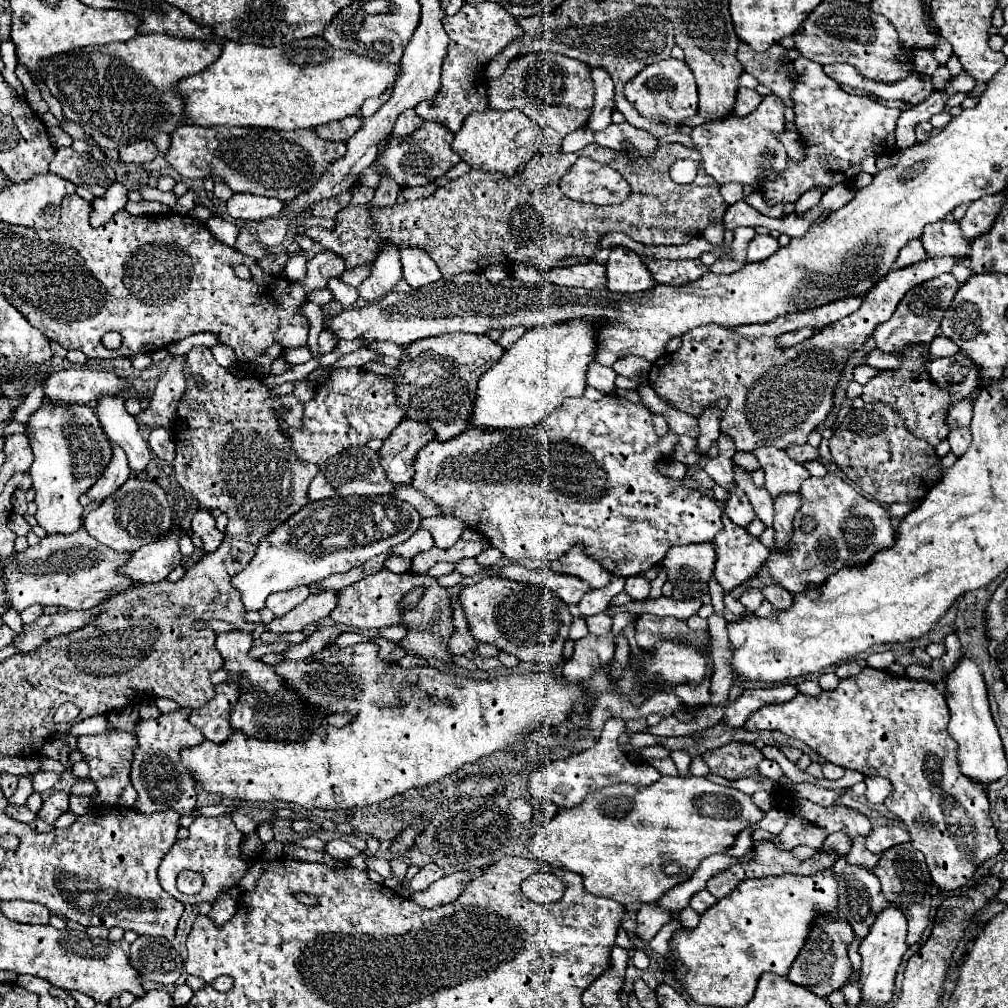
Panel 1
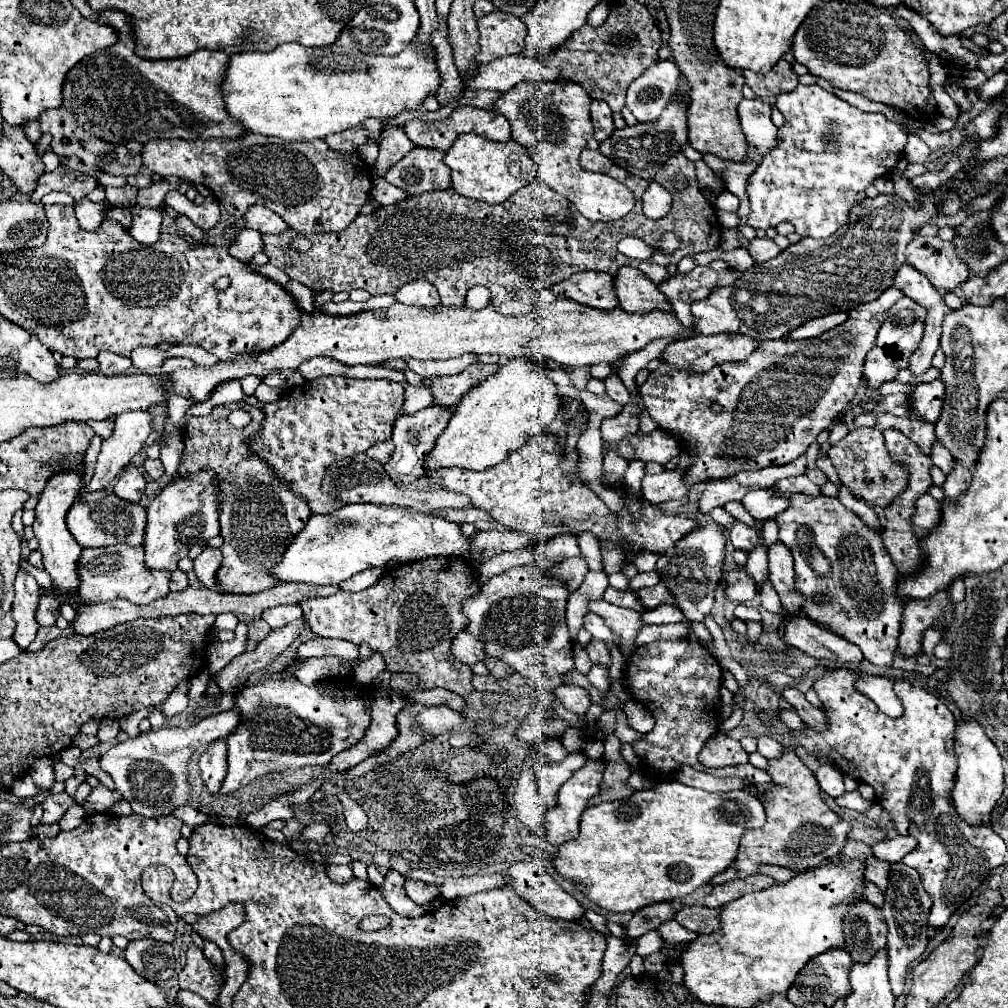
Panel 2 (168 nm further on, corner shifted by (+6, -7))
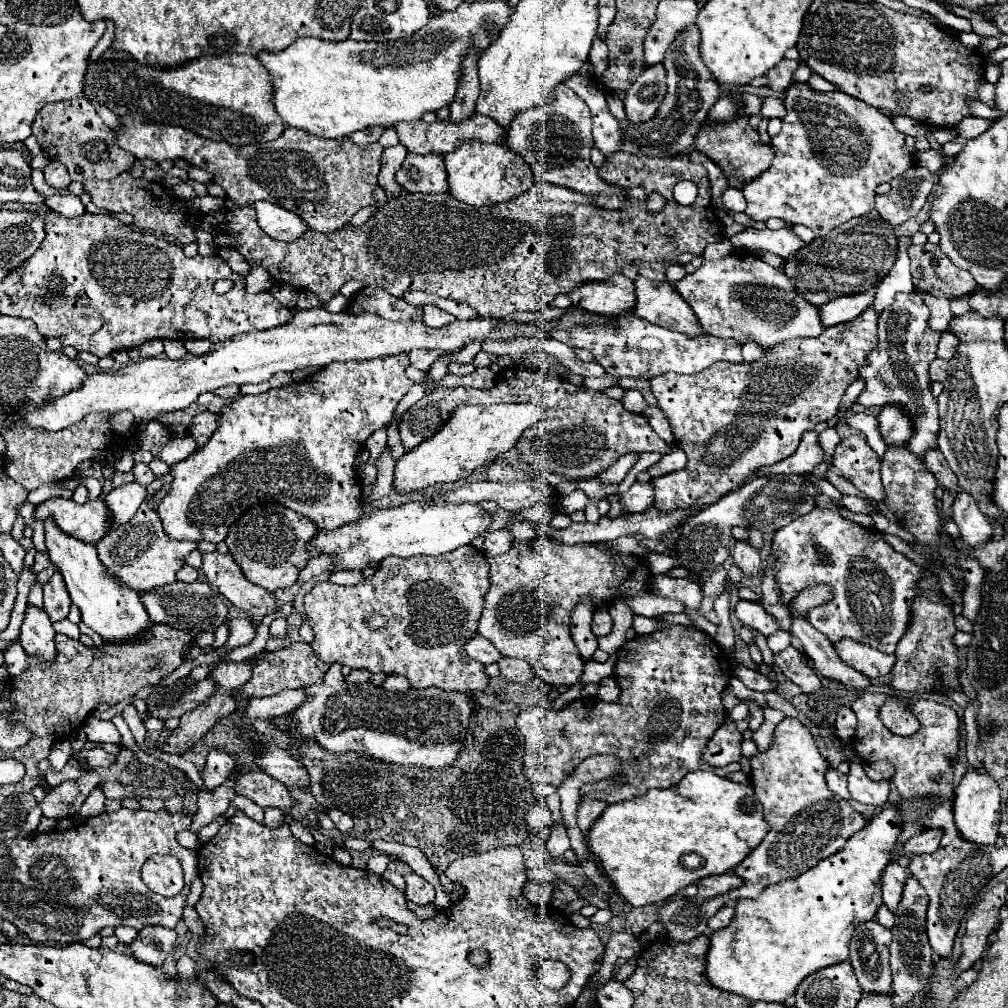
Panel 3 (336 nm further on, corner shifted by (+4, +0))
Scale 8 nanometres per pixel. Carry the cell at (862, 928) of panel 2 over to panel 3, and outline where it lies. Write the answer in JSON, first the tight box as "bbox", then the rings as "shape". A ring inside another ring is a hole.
{"bbox":[850,919,892,993],"shape":[[[876,919],[858,923],[850,941],[850,963],[864,993],[892,993],[888,945],[892,931]]]}

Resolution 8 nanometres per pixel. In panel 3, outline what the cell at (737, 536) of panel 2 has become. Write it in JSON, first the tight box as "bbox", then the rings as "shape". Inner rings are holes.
{"bbox":[732,541,762,575],"shape":[[[736,541],[736,543],[734,543],[732,559],[734,559],[734,563],[736,563],[746,575],[762,573],[760,553],[758,553],[748,541]]]}

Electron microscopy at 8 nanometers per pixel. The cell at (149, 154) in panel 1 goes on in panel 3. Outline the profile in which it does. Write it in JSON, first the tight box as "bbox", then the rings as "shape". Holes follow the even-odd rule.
{"bbox":[32,97,136,181],"shape":[[[84,97],[44,105],[32,123],[32,135],[40,141],[50,159],[62,161],[68,167],[72,181],[114,179],[120,173],[130,171],[136,161],[132,153],[126,153],[118,145],[114,131],[102,123],[92,103]]]}

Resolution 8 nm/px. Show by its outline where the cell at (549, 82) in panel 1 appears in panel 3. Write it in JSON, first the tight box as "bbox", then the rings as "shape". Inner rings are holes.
{"bbox":[506,83,628,211],"shape":[[[564,83],[554,89],[554,99],[550,105],[532,107],[520,111],[508,127],[506,145],[524,157],[524,161],[532,167],[536,179],[554,183],[560,187],[574,189],[586,197],[590,197],[596,207],[606,211],[618,211],[628,203],[628,189],[620,185],[608,185],[600,179],[598,169],[590,161],[592,141],[592,119],[588,105]]]}

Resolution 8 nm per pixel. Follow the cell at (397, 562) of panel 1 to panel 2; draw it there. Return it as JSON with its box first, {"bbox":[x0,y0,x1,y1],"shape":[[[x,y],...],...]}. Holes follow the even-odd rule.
{"bbox":[340,568,384,592],"shape":[[[372,568],[372,570],[364,570],[364,572],[360,572],[360,574],[356,574],[356,576],[348,578],[348,580],[344,580],[344,582],[340,584],[340,588],[342,588],[342,590],[350,590],[350,592],[358,592],[358,590],[366,590],[366,588],[374,586],[374,584],[376,584],[376,582],[380,580],[382,572],[384,572],[384,570],[380,570],[380,568]]]}

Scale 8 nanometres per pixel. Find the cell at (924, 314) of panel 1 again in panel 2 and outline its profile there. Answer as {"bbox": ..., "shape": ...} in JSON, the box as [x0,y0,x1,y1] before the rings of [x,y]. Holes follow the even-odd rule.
{"bbox":[862,296,926,390],"shape":[[[906,296],[888,310],[888,316],[884,324],[880,326],[876,346],[868,352],[866,362],[864,362],[862,378],[866,380],[870,390],[878,390],[884,382],[896,380],[898,370],[908,368],[908,358],[920,346],[920,340],[924,334],[924,316],[926,316],[926,310],[920,304],[916,304],[912,298],[906,298]]]}

